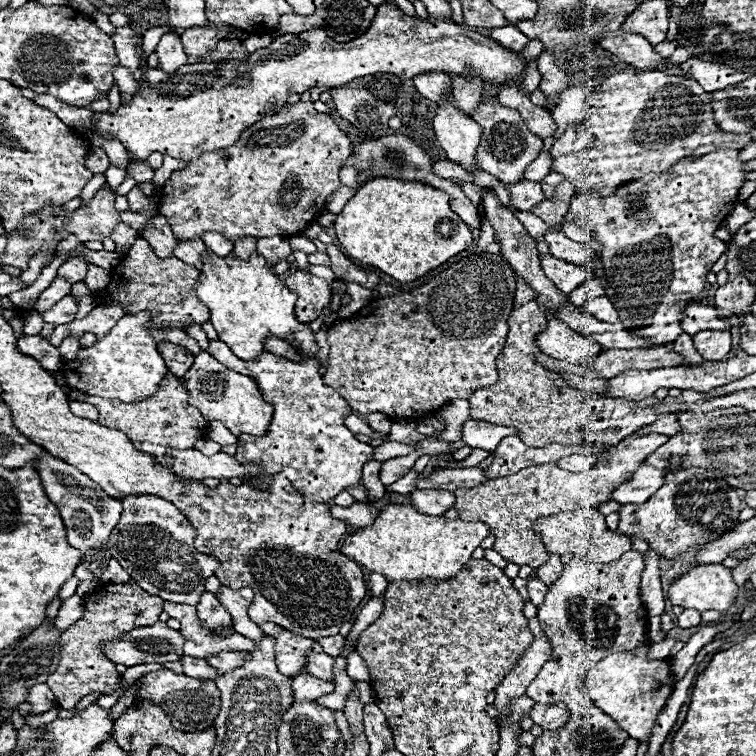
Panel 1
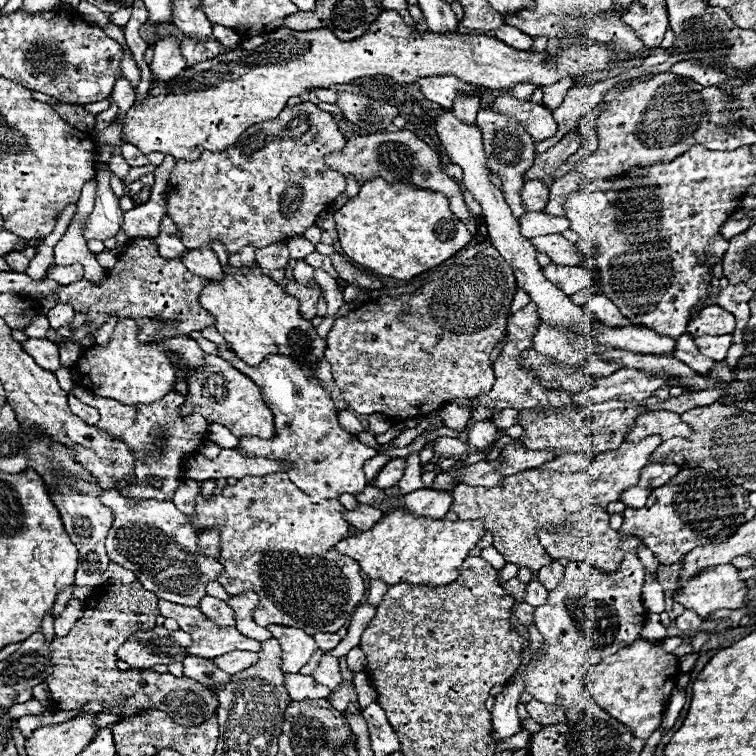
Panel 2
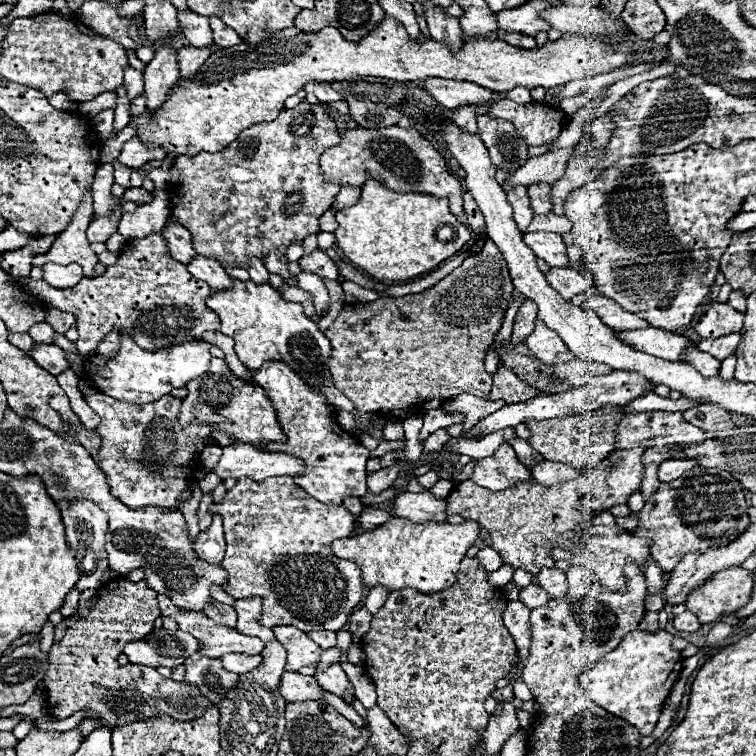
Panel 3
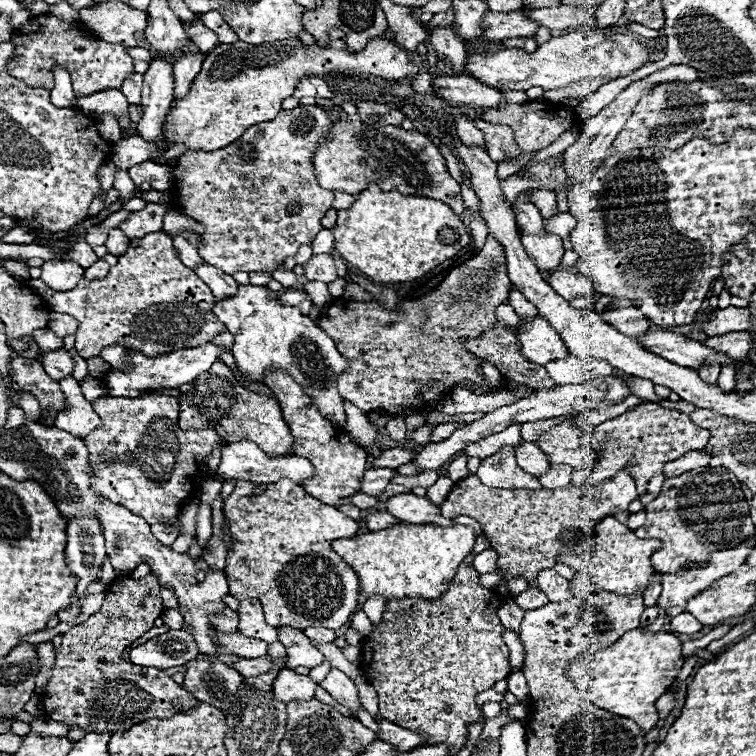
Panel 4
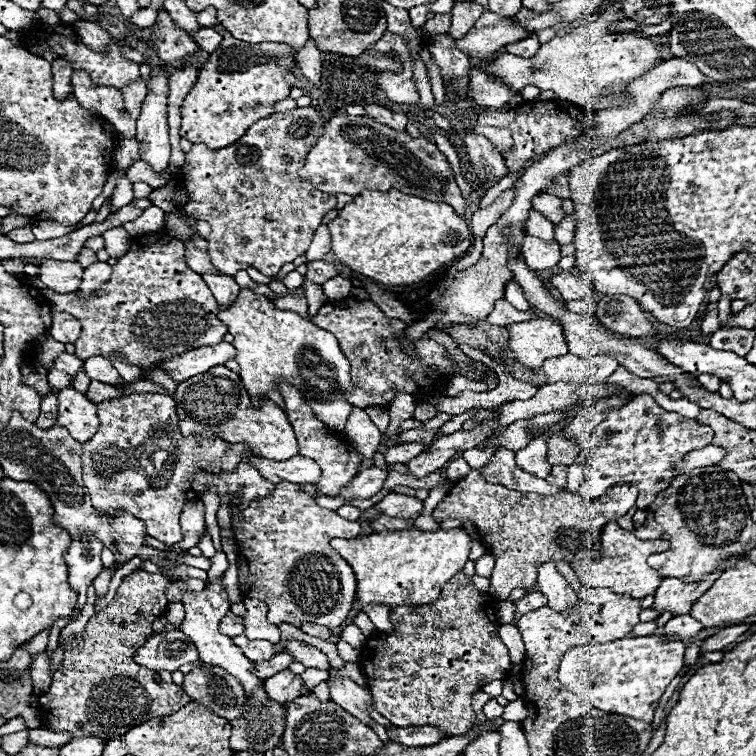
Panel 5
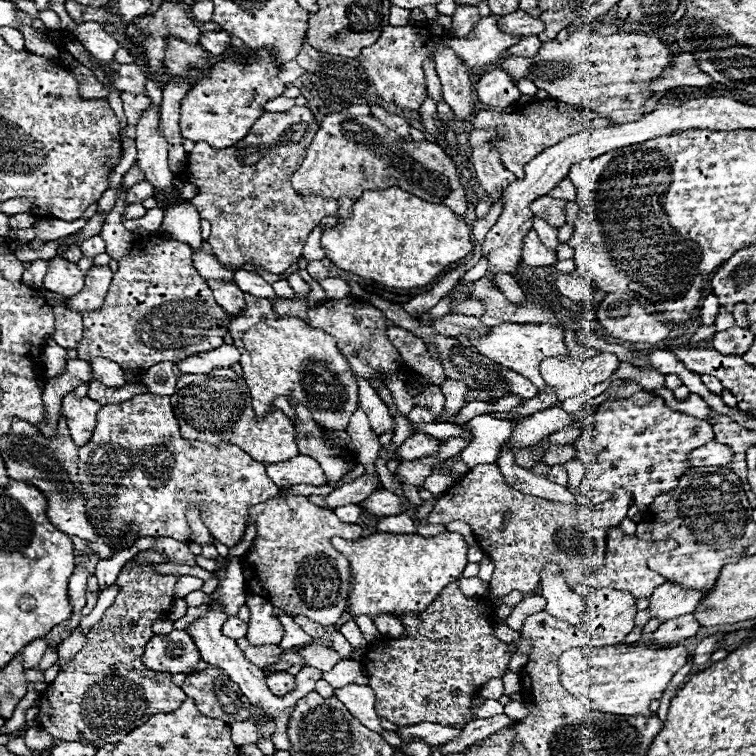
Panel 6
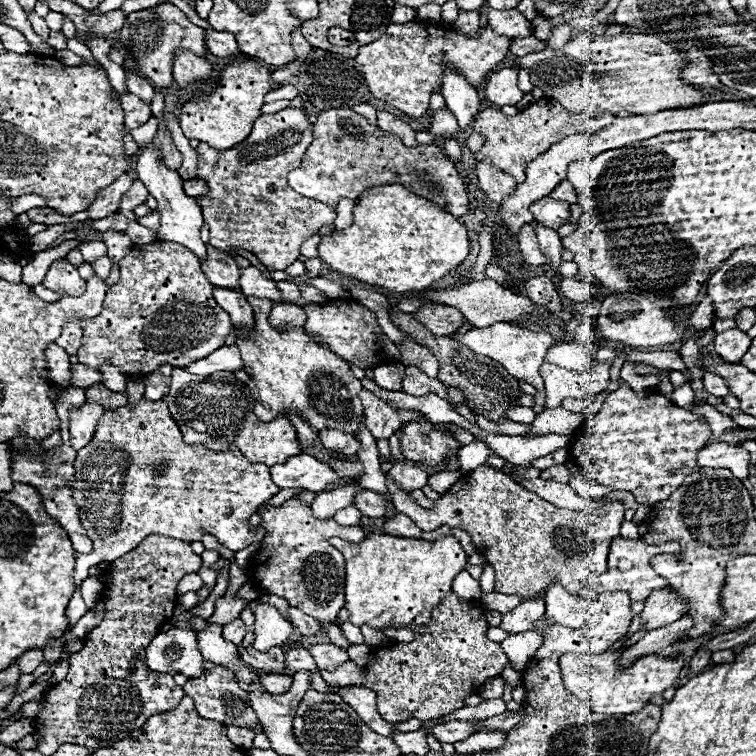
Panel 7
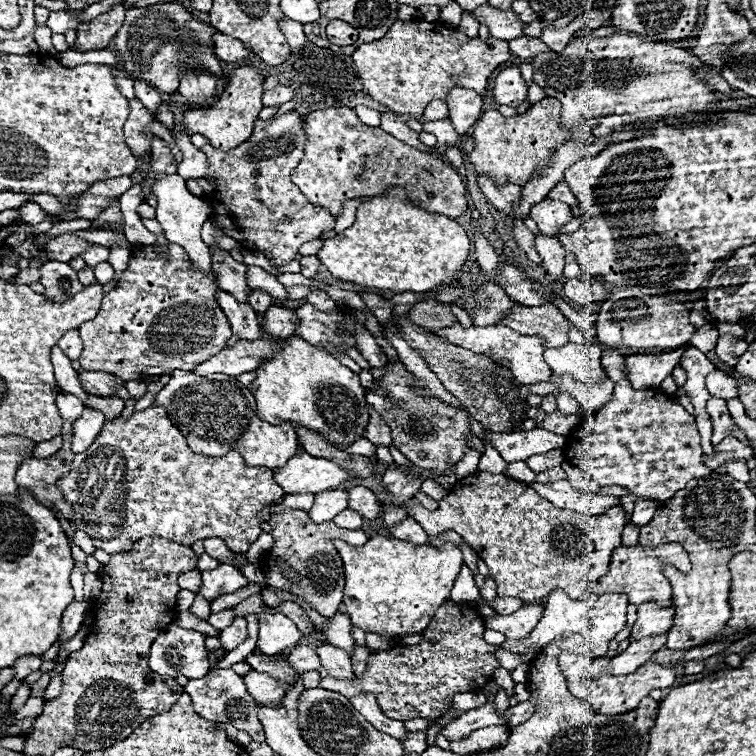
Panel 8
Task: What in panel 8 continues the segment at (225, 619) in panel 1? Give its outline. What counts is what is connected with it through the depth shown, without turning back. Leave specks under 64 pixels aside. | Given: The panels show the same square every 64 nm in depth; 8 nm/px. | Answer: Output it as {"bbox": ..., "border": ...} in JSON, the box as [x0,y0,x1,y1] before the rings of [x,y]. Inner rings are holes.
{"bbox":[220,618,246,650],"border":[[[236,618],[228,628],[224,628],[220,632],[220,642],[228,650],[234,650],[244,638],[246,638],[246,620],[244,618]]]}

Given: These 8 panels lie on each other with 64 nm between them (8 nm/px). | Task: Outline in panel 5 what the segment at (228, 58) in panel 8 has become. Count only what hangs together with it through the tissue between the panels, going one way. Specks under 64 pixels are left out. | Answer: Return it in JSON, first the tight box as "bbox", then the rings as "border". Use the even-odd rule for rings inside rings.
{"bbox":[192,28,222,52],"border":[[[200,28],[200,30],[196,30],[196,34],[192,34],[192,40],[204,50],[204,52],[214,52],[218,46],[220,46],[220,42],[222,42],[222,36],[216,32],[216,30],[210,30],[210,28]]]}

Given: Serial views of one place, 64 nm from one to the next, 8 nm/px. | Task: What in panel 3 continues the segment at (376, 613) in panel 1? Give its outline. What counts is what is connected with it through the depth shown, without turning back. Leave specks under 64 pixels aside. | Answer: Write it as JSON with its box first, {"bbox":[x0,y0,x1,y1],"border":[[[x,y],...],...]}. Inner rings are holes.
{"bbox":[316,608,372,672],"border":[[[358,608],[350,616],[350,634],[356,636],[356,638],[360,638],[362,634],[366,634],[368,628],[370,628],[370,620],[372,620],[372,614],[366,608]],[[328,648],[328,650],[324,650],[322,656],[320,656],[320,664],[318,664],[316,672],[326,670],[332,662],[338,662],[338,660],[340,660],[340,650],[338,650],[338,648]]]}

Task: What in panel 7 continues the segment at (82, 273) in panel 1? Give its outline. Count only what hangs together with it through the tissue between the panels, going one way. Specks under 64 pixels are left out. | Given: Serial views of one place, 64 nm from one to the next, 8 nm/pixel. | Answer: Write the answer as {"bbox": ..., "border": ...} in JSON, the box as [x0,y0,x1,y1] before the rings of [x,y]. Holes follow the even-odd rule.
{"bbox":[42,260,86,296],"border":[[[56,260],[50,266],[50,270],[46,272],[46,278],[42,284],[64,296],[84,294],[84,290],[86,290],[86,282],[80,278],[78,268],[72,266],[68,260]]]}

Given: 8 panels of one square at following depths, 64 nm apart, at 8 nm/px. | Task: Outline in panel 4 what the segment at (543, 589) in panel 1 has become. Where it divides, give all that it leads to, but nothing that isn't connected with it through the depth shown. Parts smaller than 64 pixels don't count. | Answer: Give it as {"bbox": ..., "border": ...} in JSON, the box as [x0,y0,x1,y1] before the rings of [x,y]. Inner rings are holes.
{"bbox":[516,586,548,610],"border":[[[530,586],[528,590],[524,590],[520,596],[516,596],[516,602],[518,606],[522,606],[524,610],[534,610],[534,608],[540,608],[548,602],[548,596],[536,588],[536,586]]]}

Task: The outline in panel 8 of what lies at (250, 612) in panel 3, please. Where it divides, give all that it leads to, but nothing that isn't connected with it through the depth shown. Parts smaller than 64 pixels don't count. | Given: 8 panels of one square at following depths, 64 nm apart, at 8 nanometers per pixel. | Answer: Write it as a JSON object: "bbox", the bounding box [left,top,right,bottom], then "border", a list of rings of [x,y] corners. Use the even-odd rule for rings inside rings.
{"bbox":[258,612,302,654],"border":[[[264,612],[258,618],[258,648],[262,654],[284,654],[292,646],[296,646],[302,638],[298,628],[290,618],[280,612]]]}

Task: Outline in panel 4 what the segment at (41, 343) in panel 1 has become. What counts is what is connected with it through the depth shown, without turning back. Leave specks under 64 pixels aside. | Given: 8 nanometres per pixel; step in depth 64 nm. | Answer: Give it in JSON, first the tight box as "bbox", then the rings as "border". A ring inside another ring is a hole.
{"bbox":[38,348,74,380],"border":[[[64,348],[44,352],[42,356],[38,356],[38,362],[44,366],[48,376],[54,378],[54,380],[70,376],[72,368],[74,368],[74,360],[70,358],[70,354]]]}

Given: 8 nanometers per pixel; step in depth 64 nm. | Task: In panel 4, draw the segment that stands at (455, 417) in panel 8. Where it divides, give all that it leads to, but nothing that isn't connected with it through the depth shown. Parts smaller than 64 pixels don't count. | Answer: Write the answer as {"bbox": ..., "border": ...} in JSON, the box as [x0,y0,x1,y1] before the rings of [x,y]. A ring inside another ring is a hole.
{"bbox":[368,448,414,468],"border":[[[392,448],[380,454],[380,458],[376,458],[374,462],[368,464],[368,468],[398,468],[402,464],[408,464],[414,458],[414,450],[408,448]]]}

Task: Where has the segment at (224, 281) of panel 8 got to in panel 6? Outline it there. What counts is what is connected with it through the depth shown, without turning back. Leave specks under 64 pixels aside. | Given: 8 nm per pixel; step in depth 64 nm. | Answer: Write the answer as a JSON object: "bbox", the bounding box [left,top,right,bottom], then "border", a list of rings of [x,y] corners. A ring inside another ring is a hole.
{"bbox":[192,242,234,280],"border":[[[202,242],[202,248],[200,248],[200,250],[194,250],[194,252],[192,252],[192,258],[194,258],[194,268],[198,270],[198,274],[200,274],[202,278],[234,280],[234,272],[226,270],[226,268],[216,260],[216,256],[212,254],[208,242]]]}

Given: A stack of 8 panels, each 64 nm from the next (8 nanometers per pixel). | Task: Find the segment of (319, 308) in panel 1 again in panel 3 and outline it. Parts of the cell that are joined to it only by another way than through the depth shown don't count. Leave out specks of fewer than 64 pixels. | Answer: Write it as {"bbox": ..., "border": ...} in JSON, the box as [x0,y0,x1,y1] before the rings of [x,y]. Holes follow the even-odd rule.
{"bbox":[282,286,314,318],"border":[[[286,286],[282,294],[284,294],[284,298],[286,298],[288,302],[298,302],[298,304],[302,304],[304,314],[306,314],[308,318],[314,316],[314,302],[312,302],[312,294],[310,294],[310,292],[306,292],[306,290],[298,288],[298,286]]]}

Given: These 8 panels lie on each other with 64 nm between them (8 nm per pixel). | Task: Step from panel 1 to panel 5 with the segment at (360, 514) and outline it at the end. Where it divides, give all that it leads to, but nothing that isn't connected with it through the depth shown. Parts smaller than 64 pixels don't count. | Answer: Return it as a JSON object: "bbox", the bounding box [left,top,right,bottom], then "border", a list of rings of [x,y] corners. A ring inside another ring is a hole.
{"bbox":[372,514,412,532],"border":[[[386,514],[378,516],[378,518],[372,522],[372,528],[374,528],[376,532],[382,532],[382,530],[406,530],[406,528],[410,528],[410,526],[412,526],[412,524],[410,524],[408,520],[392,518],[392,516],[386,516]]]}

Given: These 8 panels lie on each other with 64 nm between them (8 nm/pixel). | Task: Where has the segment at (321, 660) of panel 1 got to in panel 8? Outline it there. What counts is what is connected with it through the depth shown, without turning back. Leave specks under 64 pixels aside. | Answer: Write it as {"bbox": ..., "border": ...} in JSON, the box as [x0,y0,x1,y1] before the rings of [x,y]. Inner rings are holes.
{"bbox":[350,694,406,740],"border":[[[358,694],[358,696],[352,696],[350,702],[376,730],[380,730],[384,734],[392,734],[394,738],[400,738],[400,740],[406,736],[406,730],[404,730],[402,722],[390,720],[390,718],[386,718],[382,714],[382,710],[376,704],[376,696],[372,696],[372,694]]]}

